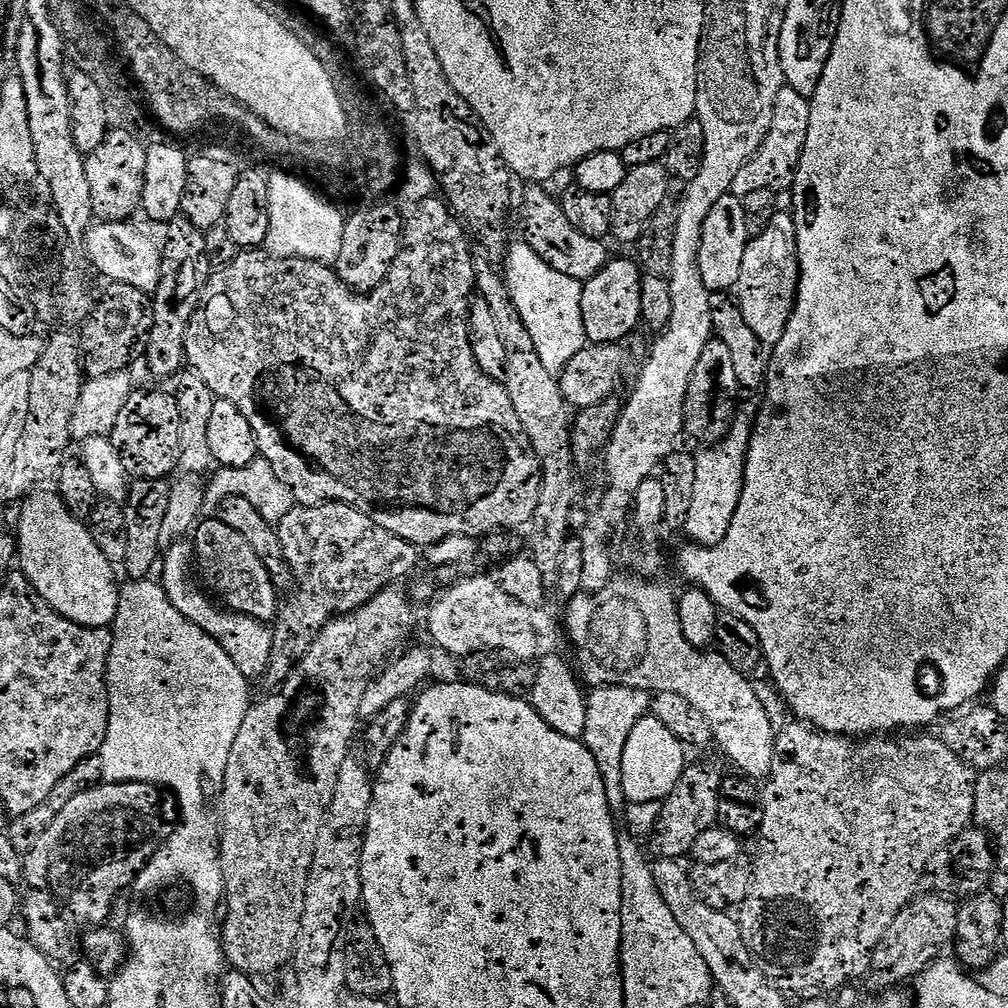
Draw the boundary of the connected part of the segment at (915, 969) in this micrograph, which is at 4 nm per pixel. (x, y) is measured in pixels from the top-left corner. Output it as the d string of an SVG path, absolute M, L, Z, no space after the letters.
M920 894L909 900L898 918L890 922L890 930L886 930L882 942L878 942L878 946L872 951L870 961L870 977L877 984L877 989L892 990L900 986L898 984L903 980L911 981L943 953L940 951L944 944L953 943L958 908L951 902L953 903L944 894Z

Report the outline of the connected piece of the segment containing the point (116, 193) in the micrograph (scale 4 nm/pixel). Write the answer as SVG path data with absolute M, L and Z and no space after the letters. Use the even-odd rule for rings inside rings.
M109 131L95 150L87 153L84 161L86 178L89 179L93 217L101 223L125 223L136 213L137 208L124 208L124 200L136 200L143 205L144 182L146 172L147 147L141 145L128 131ZM108 200L108 204L100 204ZM116 208L124 208L123 216L112 216Z

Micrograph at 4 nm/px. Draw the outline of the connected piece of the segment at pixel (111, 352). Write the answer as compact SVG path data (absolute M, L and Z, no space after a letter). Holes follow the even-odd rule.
M109 283L95 311L80 330L81 355L89 377L101 377L129 369L132 362L147 353L152 333L155 305L149 293L142 293L130 285ZM110 316L114 318L110 318ZM122 316L121 322L116 319Z

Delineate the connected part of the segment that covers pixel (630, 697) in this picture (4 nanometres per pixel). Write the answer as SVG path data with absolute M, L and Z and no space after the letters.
M606 686L605 688L592 688L586 696L586 730L582 737L584 745L594 754L594 762L598 762L598 770L602 782L606 786L606 798L613 813L623 813L626 799L622 782L622 756L625 753L627 738L631 730L638 725L640 719L647 717L651 707L649 693L637 688L626 686Z

